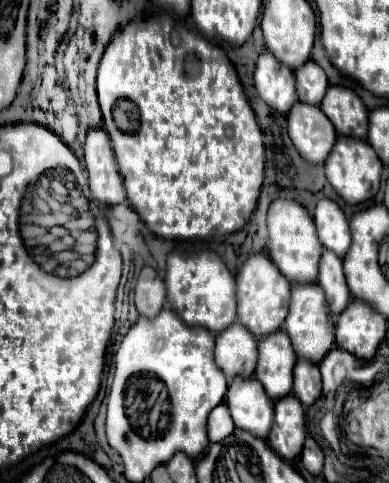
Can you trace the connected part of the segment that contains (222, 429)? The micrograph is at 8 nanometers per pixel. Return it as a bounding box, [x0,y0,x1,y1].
[207,404,235,442]

